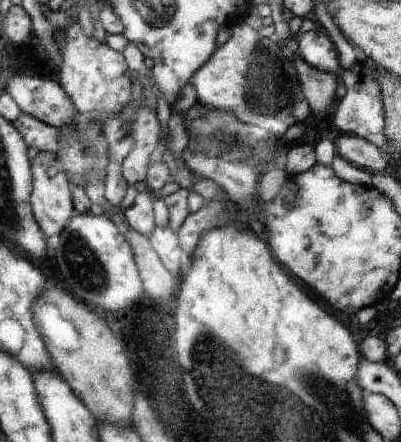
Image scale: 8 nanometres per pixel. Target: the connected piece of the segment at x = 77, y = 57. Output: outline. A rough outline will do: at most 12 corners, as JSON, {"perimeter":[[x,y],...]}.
{"perimeter":[[81,23],[67,29],[57,79],[79,112],[131,103],[122,52]]}

